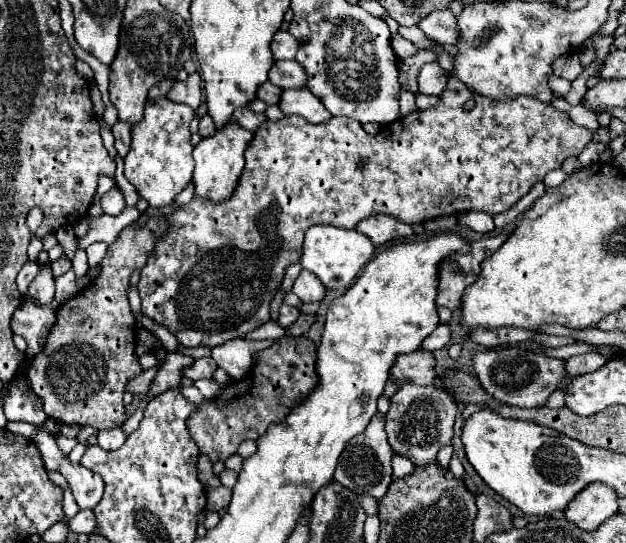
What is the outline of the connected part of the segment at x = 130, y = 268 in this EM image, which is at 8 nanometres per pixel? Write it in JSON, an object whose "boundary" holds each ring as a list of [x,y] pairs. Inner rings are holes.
{"boundary":[[[151,217],[143,227],[129,225],[121,231],[117,241],[109,245],[105,259],[101,261],[101,271],[95,281],[91,281],[81,293],[73,295],[69,301],[65,301],[57,311],[57,325],[51,329],[47,343],[43,351],[33,359],[31,367],[27,369],[27,379],[31,383],[31,389],[37,397],[43,401],[45,413],[67,425],[91,425],[97,429],[115,429],[121,427],[125,417],[123,407],[123,393],[125,385],[143,373],[137,355],[135,355],[135,317],[131,313],[129,301],[127,301],[127,287],[129,277],[135,269],[141,269],[147,263],[147,257],[155,245],[155,241],[165,235],[167,221],[163,217]]]}

